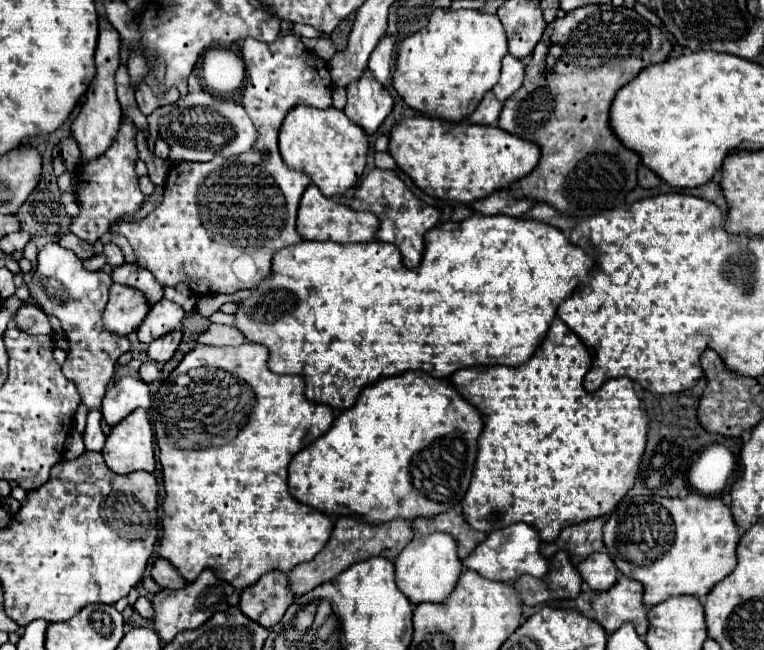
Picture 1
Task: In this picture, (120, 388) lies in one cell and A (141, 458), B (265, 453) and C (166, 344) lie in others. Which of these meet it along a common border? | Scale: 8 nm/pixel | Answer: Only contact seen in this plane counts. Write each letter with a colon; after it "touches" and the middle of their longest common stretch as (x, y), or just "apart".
A: touches (129, 414)
B: touches (149, 400)
C: apart

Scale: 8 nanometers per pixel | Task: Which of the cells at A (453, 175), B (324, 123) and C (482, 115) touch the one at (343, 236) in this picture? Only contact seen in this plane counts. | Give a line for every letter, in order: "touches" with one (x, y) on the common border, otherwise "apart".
A: apart
B: touches (321, 192)
C: apart

